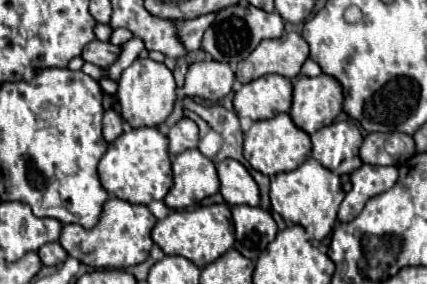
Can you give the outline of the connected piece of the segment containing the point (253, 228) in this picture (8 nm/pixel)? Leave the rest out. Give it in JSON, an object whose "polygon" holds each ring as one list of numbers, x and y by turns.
{"polygon":[[246,204,232,206,232,222,236,232,234,248,252,262,260,258,260,254,278,234,274,218,262,208,252,208]]}

